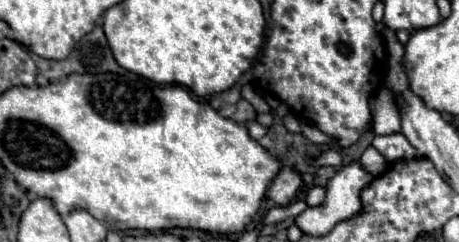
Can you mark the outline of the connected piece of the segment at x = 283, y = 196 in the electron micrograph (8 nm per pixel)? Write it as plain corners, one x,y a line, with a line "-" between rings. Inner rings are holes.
286,165
286,167
282,167
282,171
278,173
278,177
274,179
274,183
270,187
270,199
276,205
286,207
286,205
290,205
296,199
300,187
302,187
300,171

